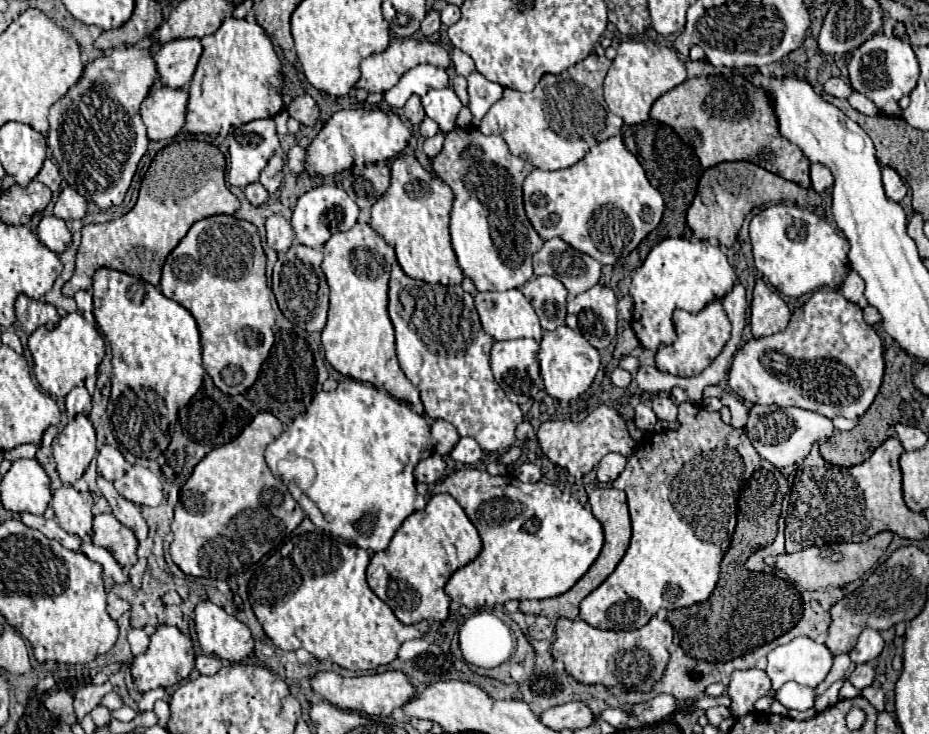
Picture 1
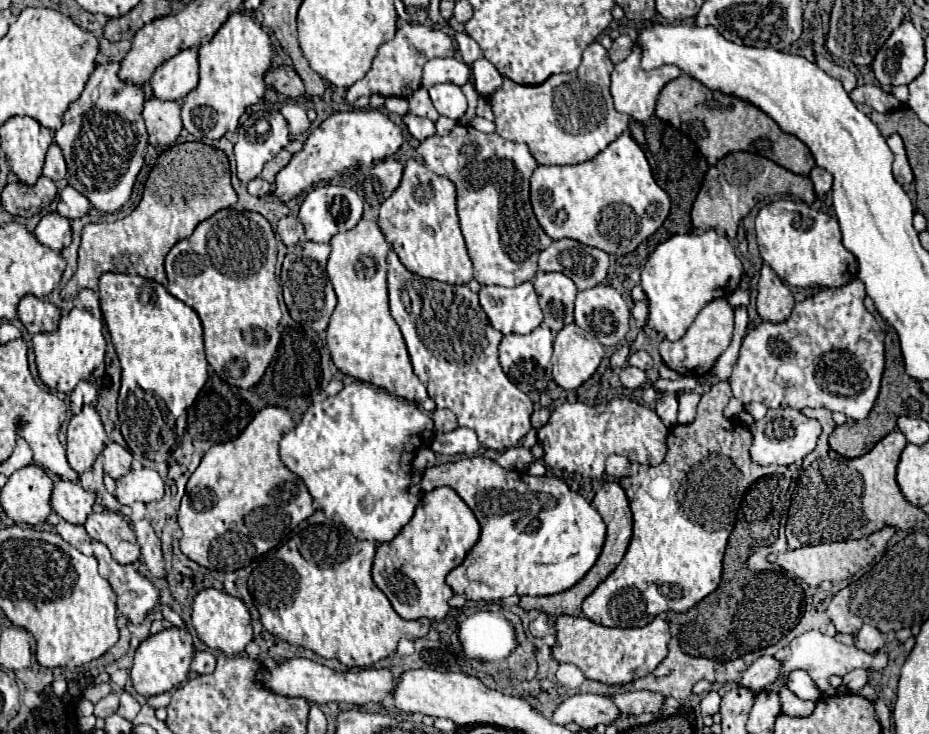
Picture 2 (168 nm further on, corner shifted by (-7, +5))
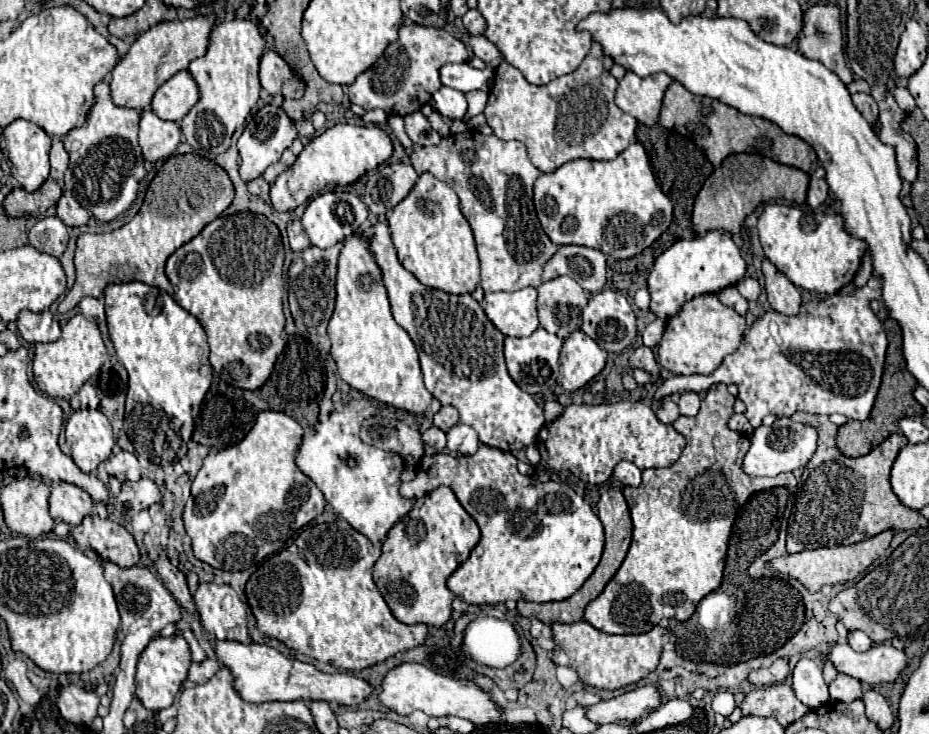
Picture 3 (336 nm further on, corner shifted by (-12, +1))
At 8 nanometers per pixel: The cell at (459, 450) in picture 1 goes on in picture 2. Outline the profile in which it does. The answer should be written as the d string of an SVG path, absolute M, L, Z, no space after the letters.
M456 428L446 434L436 434L430 448L440 454L466 454L474 456L480 448L478 436L470 428Z

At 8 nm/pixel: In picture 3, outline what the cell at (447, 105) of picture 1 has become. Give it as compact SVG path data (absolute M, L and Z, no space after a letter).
M441 86L433 94L433 108L443 116L443 118L465 118L467 114L467 100L465 94L447 86Z

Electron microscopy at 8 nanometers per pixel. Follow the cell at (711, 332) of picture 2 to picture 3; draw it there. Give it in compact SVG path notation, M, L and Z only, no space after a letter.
M701 294L681 306L681 310L667 318L663 338L659 342L659 366L671 374L713 374L723 358L737 350L743 340L745 318L733 308L719 302L715 294Z

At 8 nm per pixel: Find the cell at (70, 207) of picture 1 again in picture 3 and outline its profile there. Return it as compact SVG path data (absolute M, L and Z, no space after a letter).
M67 192L57 202L57 218L61 218L65 226L85 226L89 216L91 214Z

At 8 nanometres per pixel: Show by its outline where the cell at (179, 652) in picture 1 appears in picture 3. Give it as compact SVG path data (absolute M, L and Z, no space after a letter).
M175 634L169 638L163 638L163 636L153 638L137 662L137 674L135 674L137 692L135 692L135 696L141 700L141 704L147 710L157 712L157 710L171 706L183 680L187 678L189 666L191 666L191 652L189 652L189 644L185 642L185 638L181 634Z

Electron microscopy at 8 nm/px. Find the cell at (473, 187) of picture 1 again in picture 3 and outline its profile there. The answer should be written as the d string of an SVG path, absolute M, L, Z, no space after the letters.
M467 130L463 134L451 134L449 138L443 138L437 146L423 146L415 148L411 154L411 164L417 174L431 172L441 182L449 184L457 196L463 216L473 228L475 242L477 242L477 254L481 262L481 286L483 290L505 290L515 292L527 286L539 288L541 286L541 272L545 262L557 252L557 246L549 240L549 236L543 232L535 208L533 208L533 182L541 176L541 172L531 164L527 156L525 144L519 140L499 140L497 136L483 136L479 132Z

